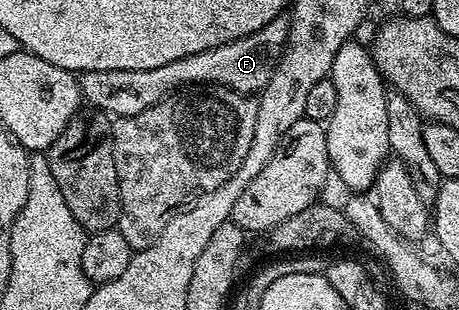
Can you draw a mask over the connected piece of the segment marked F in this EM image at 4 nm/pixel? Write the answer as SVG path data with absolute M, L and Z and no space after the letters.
M280 16L249 36L241 36L212 50L185 56L181 60L173 60L173 64L161 64L161 68L85 70L78 75L79 90L86 105L96 106L115 118L137 116L137 112L153 108L153 104L157 104L161 99L169 98L184 88L194 87L191 86L194 82L207 82L203 84L214 84L224 90L236 90L239 94L255 96L269 84L275 65L282 58L283 50L287 46L290 31L290 21Z

